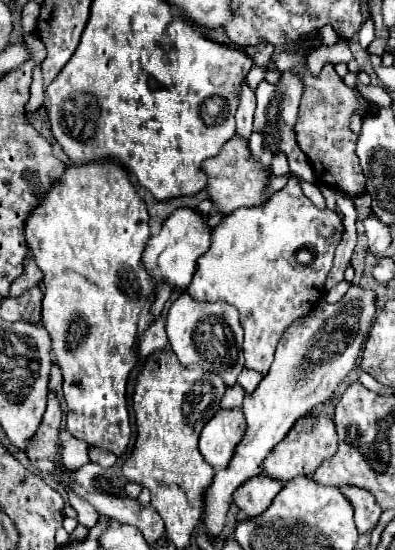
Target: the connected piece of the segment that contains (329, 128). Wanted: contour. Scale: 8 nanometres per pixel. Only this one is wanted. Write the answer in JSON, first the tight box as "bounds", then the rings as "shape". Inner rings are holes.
{"bounds":[271,51,365,197],"shape":[[[281,51],[273,53],[271,61],[277,69],[293,71],[303,81],[303,97],[299,103],[299,117],[293,127],[299,149],[307,155],[315,169],[315,177],[319,183],[329,185],[349,197],[357,197],[365,189],[365,177],[359,169],[359,159],[355,157],[355,133],[349,129],[349,119],[355,107],[361,105],[361,93],[353,87],[347,87],[343,79],[335,73],[333,63],[327,63],[319,77],[311,75],[305,63],[305,55],[299,51]]]}

